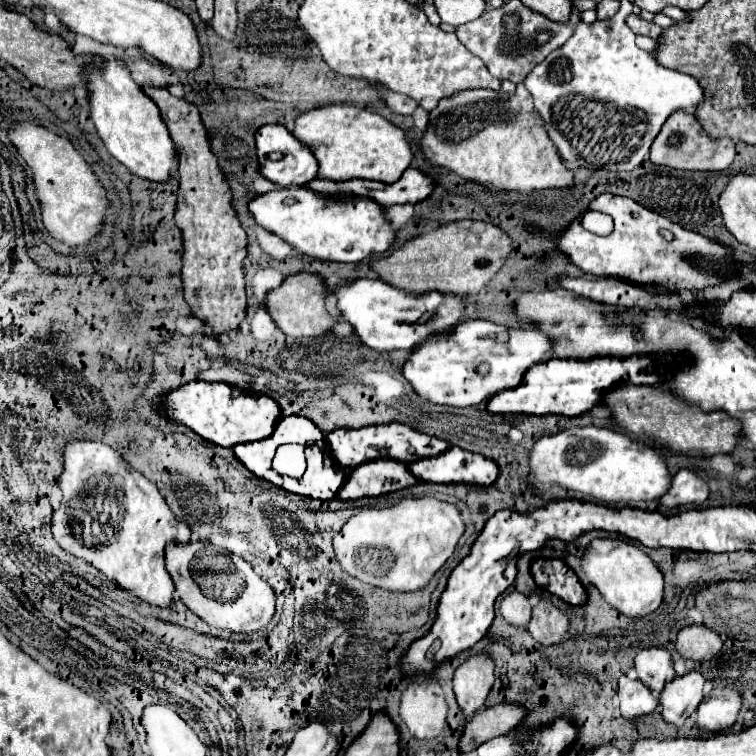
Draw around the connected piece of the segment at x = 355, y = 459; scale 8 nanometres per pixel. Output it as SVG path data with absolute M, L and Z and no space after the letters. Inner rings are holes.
M400 423L370 425L370 427L362 427L362 429L336 429L336 431L330 431L326 435L326 443L328 443L332 459L342 469L354 469L354 467L368 463L368 461L374 461L374 459L398 459L400 463L412 463L416 459L434 457L440 451L450 447L442 439L428 437L428 435L418 433L418 431L414 431L406 425L400 425Z

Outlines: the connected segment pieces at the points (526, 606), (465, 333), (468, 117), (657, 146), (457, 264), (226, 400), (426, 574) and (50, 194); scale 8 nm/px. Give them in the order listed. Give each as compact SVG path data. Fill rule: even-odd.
M514 591L514 593L506 595L500 603L500 611L502 611L502 617L514 627L526 627L530 623L532 607L524 593Z
M462 319L448 339L428 339L428 343L420 343L404 361L402 375L424 401L468 407L486 401L498 391L516 387L524 373L534 363L540 363L550 347L550 339L536 329L508 329L490 321Z
M522 83L514 95L492 89L468 89L440 99L430 111L430 123L420 147L430 163L448 167L460 177L484 183L494 191L532 193L536 189L566 189L574 185L572 171L562 165Z
M674 111L666 121L660 133L656 135L650 147L650 161L664 167L684 169L684 171L722 171L726 169L734 155L734 141L732 139L708 139L700 123L686 111Z
M452 221L434 231L418 235L394 249L388 257L374 259L370 263L378 277L402 291L452 291L452 295L464 295L474 301L478 291L494 277L510 253L510 239L492 223L484 221Z
M190 381L162 393L158 413L164 421L180 423L214 445L232 447L236 443L260 441L270 437L280 417L280 407L264 393L256 393L254 397L250 391L242 391L226 383Z
M406 497L394 507L366 509L350 517L334 535L334 551L342 571L364 583L378 585L388 591L418 591L454 553L462 533L464 521L456 505L434 497ZM374 549L376 553L384 551L384 555L376 559Z
M22 123L10 129L10 141L18 147L34 173L38 199L42 203L42 221L50 235L66 245L84 245L100 229L106 211L106 193L92 173L90 165L78 155L66 137L60 137L44 127Z

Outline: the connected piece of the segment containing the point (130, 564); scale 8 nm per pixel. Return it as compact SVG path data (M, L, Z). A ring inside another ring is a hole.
M72 441L64 449L64 471L60 475L58 487L62 491L62 503L52 517L52 535L56 543L66 553L84 559L102 571L120 589L130 591L154 607L170 607L174 601L174 583L164 567L164 547L170 541L188 543L190 527L182 521L176 521L156 485L150 483L142 473L128 469L128 463L110 445L100 441Z

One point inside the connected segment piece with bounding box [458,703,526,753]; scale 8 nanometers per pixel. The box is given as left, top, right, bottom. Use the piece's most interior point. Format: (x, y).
(502, 718)

